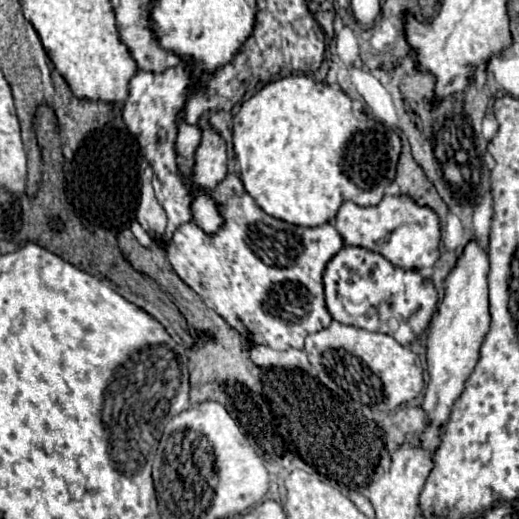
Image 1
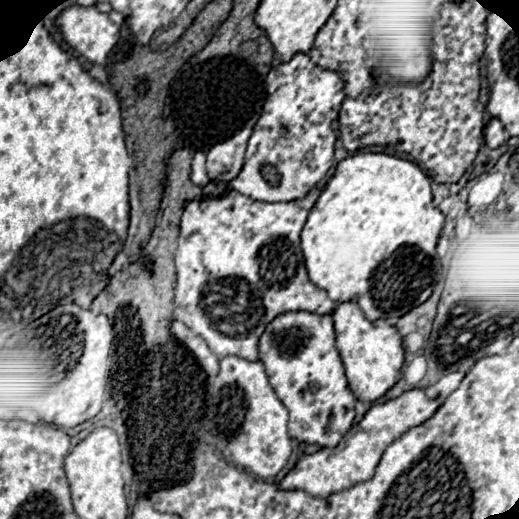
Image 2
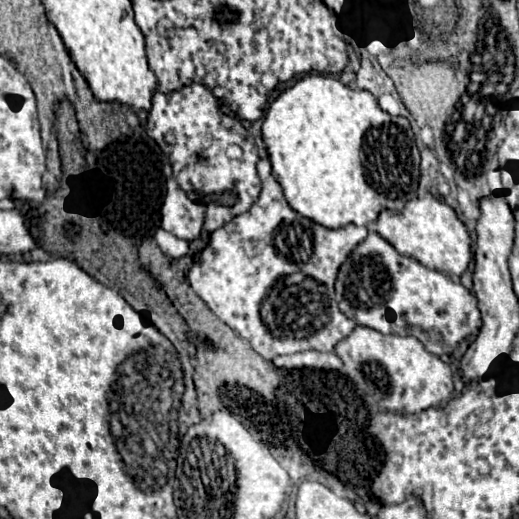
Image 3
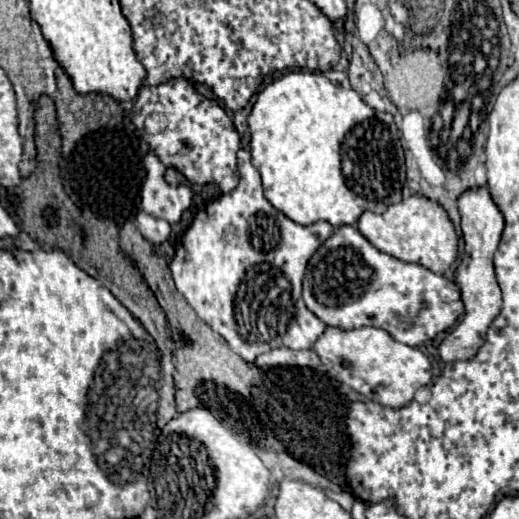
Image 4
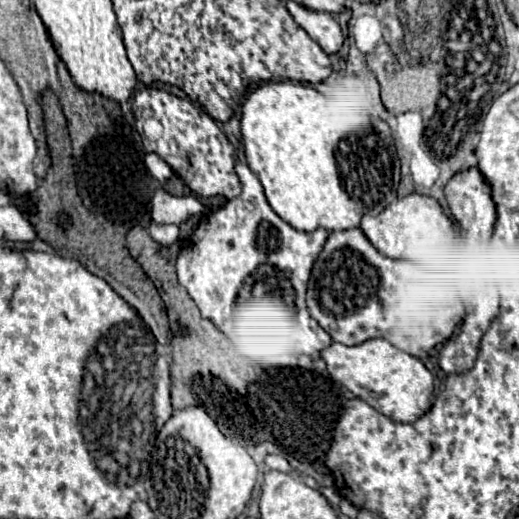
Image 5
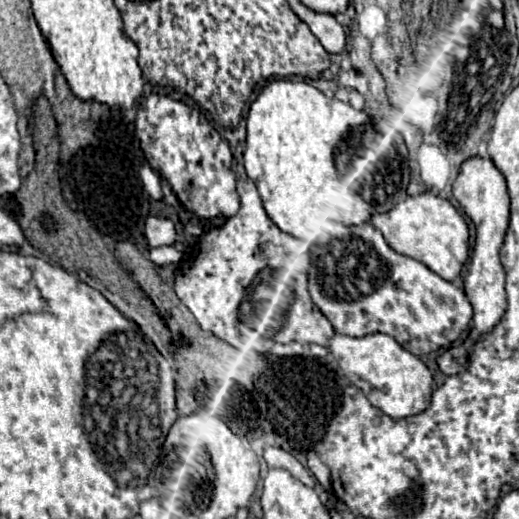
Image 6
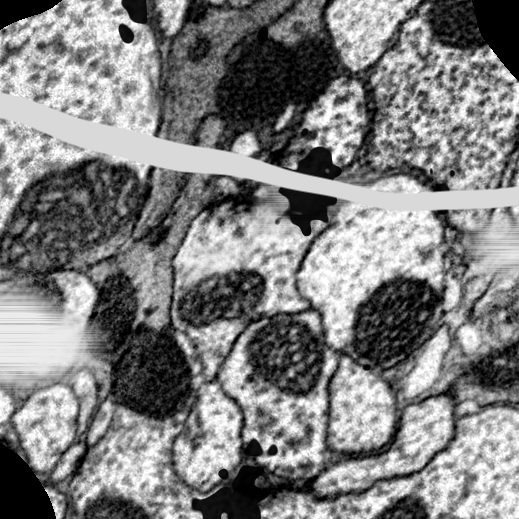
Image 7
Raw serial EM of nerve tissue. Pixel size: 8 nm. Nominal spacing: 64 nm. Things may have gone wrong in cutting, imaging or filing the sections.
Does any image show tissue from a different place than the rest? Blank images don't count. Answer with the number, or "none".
none

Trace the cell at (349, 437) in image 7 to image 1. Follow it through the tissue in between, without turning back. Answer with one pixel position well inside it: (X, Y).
(408, 234)

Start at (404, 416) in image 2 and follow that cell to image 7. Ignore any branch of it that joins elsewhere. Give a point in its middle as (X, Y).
(428, 427)

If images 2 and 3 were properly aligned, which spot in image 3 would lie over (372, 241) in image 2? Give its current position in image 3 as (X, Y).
(343, 156)

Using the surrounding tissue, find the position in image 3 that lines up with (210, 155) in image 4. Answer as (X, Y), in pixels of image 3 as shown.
(228, 172)

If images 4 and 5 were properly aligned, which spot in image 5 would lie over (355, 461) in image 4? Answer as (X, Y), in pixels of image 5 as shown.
(347, 459)

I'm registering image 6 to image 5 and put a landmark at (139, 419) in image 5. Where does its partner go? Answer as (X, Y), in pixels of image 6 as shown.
(146, 424)

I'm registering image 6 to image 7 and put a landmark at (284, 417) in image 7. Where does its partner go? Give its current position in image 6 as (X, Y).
(407, 304)

